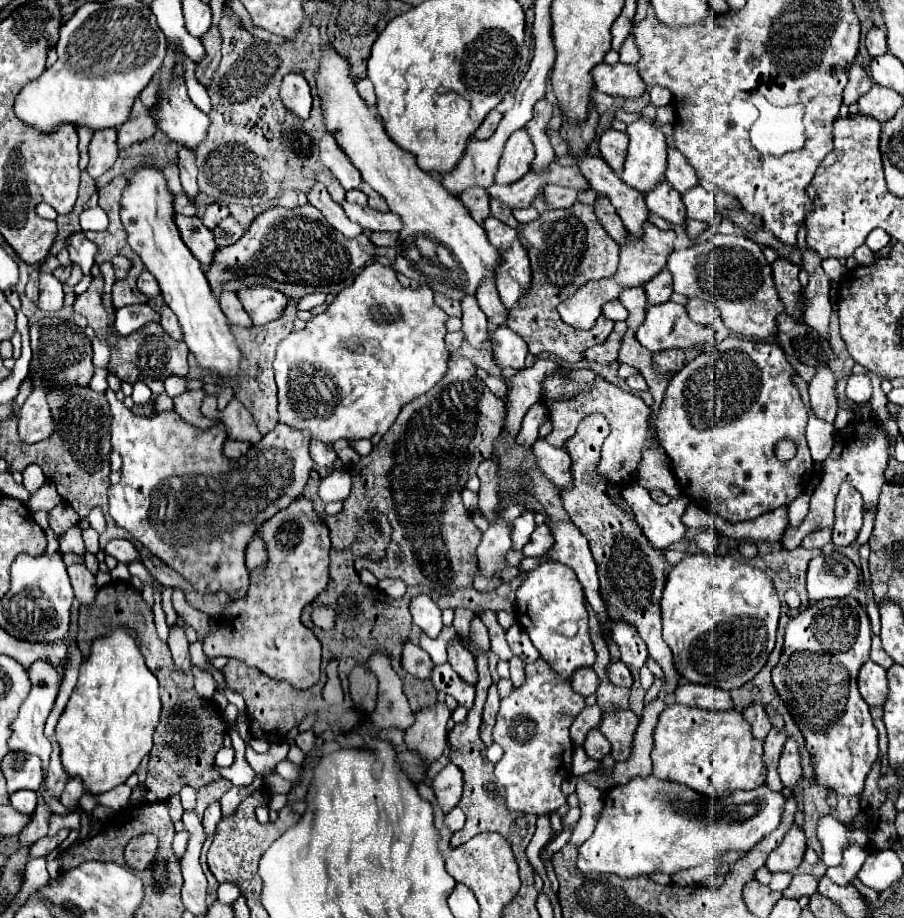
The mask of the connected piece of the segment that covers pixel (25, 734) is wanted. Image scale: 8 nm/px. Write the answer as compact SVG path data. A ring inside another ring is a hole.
M36 662L30 670L30 680L32 680L32 690L28 694L28 698L22 702L20 706L20 712L16 716L16 720L12 722L12 736L8 740L8 748L12 752L24 752L24 754L36 754L40 756L44 769L44 779L47 776L47 769L50 761L50 752L52 752L52 742L44 736L44 724L46 724L46 718L54 706L54 700L56 700L56 694L58 694L58 676L56 676L56 670L44 662Z

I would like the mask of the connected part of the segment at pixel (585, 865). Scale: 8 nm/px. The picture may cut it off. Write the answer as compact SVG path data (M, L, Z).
M656 776L632 778L624 786L614 786L604 794L604 810L594 834L578 848L578 870L586 876L616 874L622 878L634 878L638 874L676 874L694 866L716 866L720 856L730 850L750 850L766 834L778 828L786 798L782 792L774 792L768 786L758 786L748 792L734 792L728 798L712 800L698 796L694 790L676 782L662 782Z

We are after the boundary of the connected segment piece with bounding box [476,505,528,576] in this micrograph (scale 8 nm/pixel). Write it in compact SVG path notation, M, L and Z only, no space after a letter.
M512 505L500 512L499 518L490 522L490 528L482 534L482 542L476 550L478 564L484 576L498 576L504 570L504 554L510 550L510 530L514 520L528 510L525 506Z

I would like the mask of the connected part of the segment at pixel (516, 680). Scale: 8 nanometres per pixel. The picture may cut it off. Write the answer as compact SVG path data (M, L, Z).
M512 656L512 660L508 664L510 664L510 680L512 680L514 688L522 686L524 684L524 666L526 664L518 656Z

